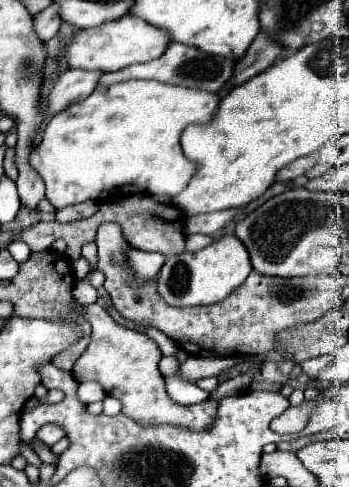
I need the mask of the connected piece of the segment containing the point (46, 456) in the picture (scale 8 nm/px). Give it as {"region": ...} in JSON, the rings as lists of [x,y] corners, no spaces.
{"region":[[[35,437],[35,451],[37,451],[37,455],[39,455],[39,459],[41,459],[43,463],[51,463],[51,465],[57,463],[57,455],[53,455],[53,453],[49,451],[49,447],[45,447],[37,437]]]}

